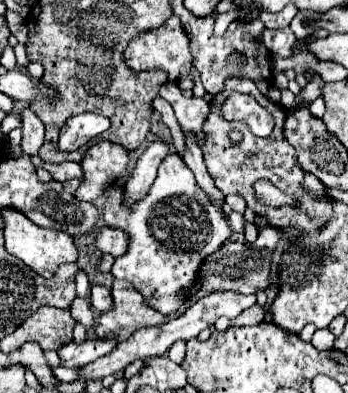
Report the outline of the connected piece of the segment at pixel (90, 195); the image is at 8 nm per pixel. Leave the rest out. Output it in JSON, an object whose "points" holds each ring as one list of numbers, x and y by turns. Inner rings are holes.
{"points":[[95,143,83,157,83,181,75,191,79,201,95,201,103,195,105,185,121,179,129,165,129,151,115,143]]}

